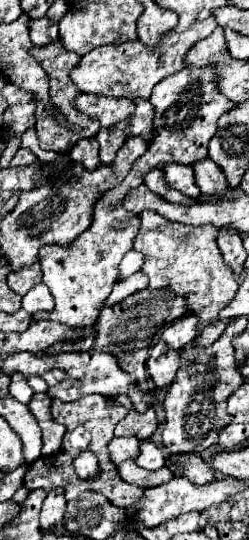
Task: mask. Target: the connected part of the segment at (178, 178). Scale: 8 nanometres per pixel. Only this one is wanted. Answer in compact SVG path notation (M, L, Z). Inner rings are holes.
M165 165L165 179L171 187L179 189L183 195L191 197L191 199L199 199L201 191L195 183L195 175L193 169L189 165Z

